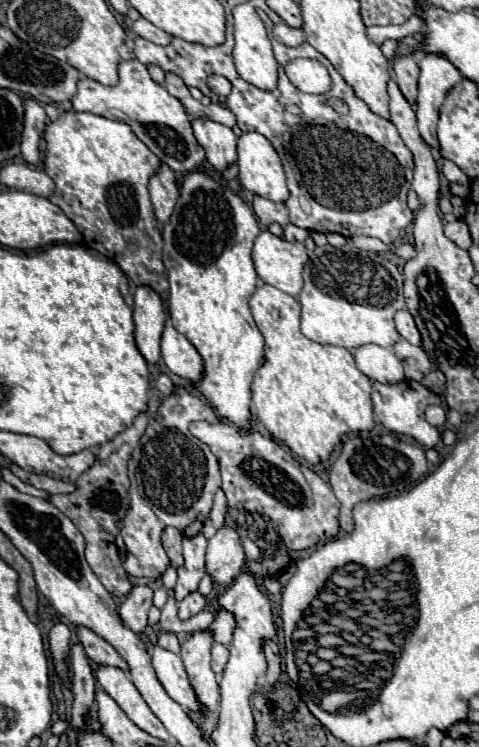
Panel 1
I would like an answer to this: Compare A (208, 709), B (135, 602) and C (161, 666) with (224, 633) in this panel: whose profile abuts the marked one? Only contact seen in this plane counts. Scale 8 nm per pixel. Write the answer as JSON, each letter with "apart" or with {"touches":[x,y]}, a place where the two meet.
{"A":{"touches":[211,634]},"B":"apart","C":"apart"}

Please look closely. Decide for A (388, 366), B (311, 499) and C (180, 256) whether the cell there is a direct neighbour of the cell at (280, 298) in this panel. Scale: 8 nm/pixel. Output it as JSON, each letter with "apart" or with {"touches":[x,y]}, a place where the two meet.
{"A":{"touches":[358,368]},"B":{"touches":[272,437]},"C":{"touches":[264,348]}}

